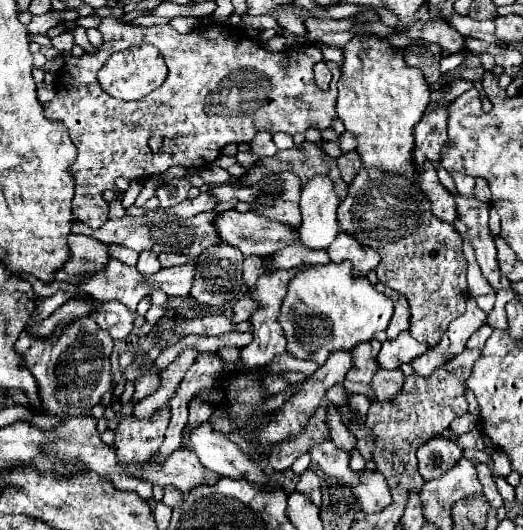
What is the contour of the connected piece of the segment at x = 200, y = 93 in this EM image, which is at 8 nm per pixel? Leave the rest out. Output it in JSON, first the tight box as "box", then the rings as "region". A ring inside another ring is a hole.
{"box":[45,17,341,229],"region":[[[105,17],[99,25],[99,31],[103,33],[103,45],[99,45],[99,51],[95,55],[85,53],[83,57],[73,59],[69,57],[69,51],[65,51],[65,65],[57,79],[57,97],[45,105],[47,119],[61,121],[69,129],[71,141],[77,147],[77,159],[71,165],[71,175],[75,181],[73,215],[81,219],[83,223],[87,223],[91,229],[97,229],[107,221],[103,191],[115,189],[117,177],[141,179],[153,173],[167,171],[175,163],[185,165],[185,167],[205,167],[205,163],[215,161],[221,149],[229,143],[251,141],[261,131],[267,131],[267,133],[283,131],[289,135],[305,133],[309,127],[317,127],[319,131],[323,131],[331,127],[331,119],[335,117],[337,81],[341,77],[341,69],[337,67],[337,63],[327,61],[327,67],[333,73],[333,81],[327,91],[321,91],[313,79],[313,65],[323,61],[323,53],[317,45],[303,45],[301,49],[271,53],[263,45],[257,45],[255,39],[247,37],[233,25],[199,25],[193,31],[181,35],[173,31],[169,25],[133,27],[113,17]],[[143,43],[155,45],[159,53],[167,59],[169,75],[165,83],[153,93],[149,93],[147,97],[143,97],[141,101],[113,99],[97,83],[97,71],[113,53],[129,49],[133,45],[143,45]],[[157,131],[163,133],[163,145],[159,153],[153,153],[147,141]]]}

